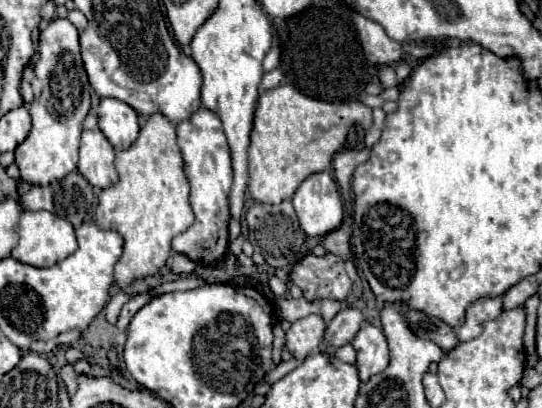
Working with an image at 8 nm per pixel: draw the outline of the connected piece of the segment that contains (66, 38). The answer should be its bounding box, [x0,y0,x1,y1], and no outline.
[16,17,90,185]

